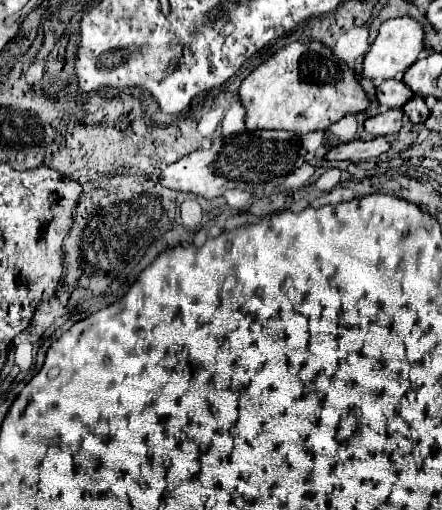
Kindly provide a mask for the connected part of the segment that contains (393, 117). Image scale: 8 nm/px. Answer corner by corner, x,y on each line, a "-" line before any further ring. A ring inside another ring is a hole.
383,110
381,114
367,118
365,120
365,132
369,132
371,136
387,136
387,134
397,134
401,128
401,110

